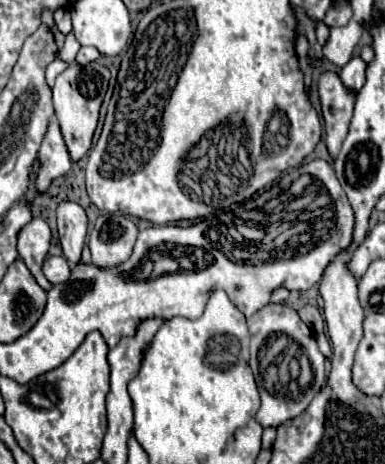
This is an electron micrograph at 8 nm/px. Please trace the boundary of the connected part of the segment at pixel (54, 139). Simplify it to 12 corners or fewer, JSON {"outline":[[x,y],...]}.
{"outline":[[53,117],[39,149],[43,177],[63,177],[71,157]]}

